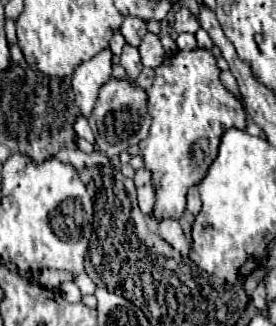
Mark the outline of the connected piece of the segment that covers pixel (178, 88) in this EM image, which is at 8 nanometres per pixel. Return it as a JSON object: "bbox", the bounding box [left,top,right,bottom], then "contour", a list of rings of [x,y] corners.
{"bbox":[138,49,246,219],"contour":[[[206,49],[178,51],[170,65],[156,69],[154,85],[146,91],[150,107],[150,135],[138,143],[144,167],[152,173],[156,195],[154,219],[180,219],[186,211],[186,193],[192,185],[202,183],[210,163],[218,155],[222,135],[236,127],[246,127],[242,103],[220,83],[216,59]]]}

